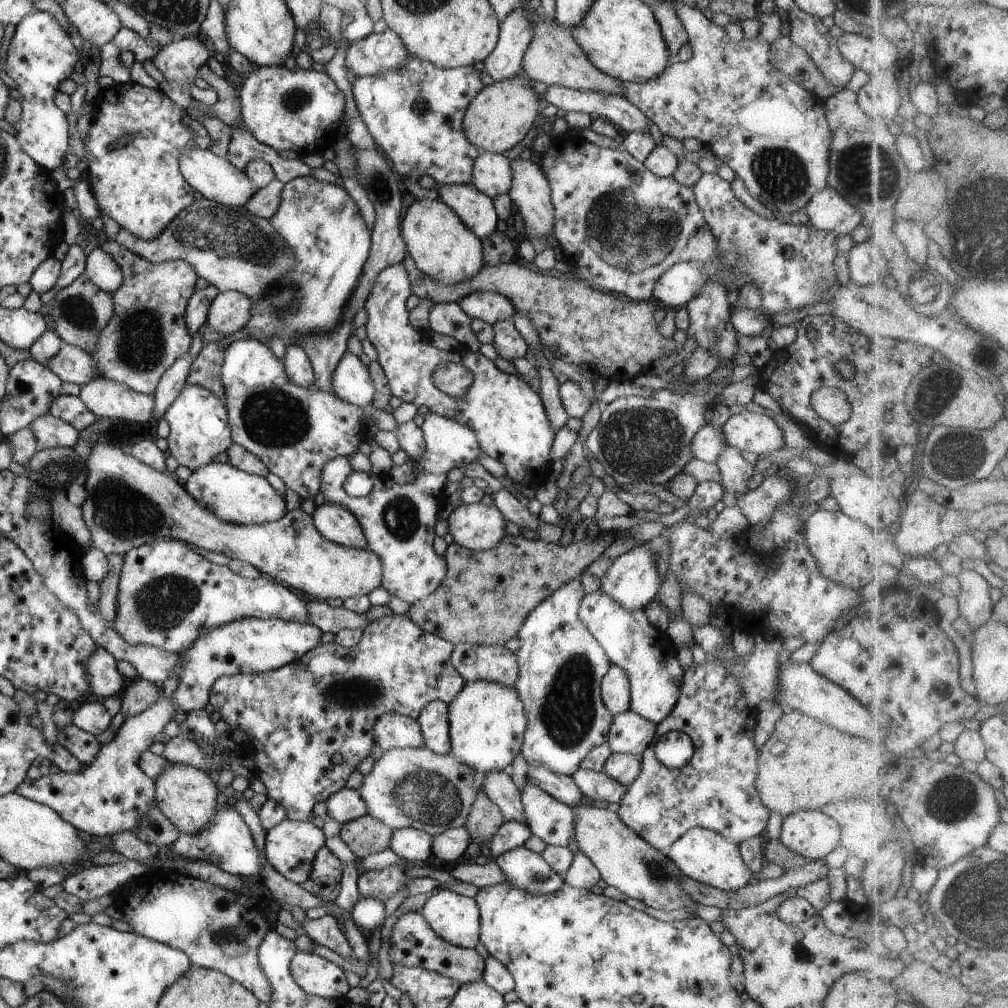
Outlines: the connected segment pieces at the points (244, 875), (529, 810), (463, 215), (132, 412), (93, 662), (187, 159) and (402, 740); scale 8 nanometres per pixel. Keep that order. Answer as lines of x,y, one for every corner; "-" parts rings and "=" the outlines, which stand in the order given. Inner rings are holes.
219,806
216,816
212,816
212,822
202,832
196,834
180,833
178,839
170,846
171,854
182,859
193,861
203,860
217,866
220,870
236,875
247,881
248,878
256,878
264,882
262,876
262,864
260,864
260,852
255,846
253,836
242,819
242,816
234,807
=
526,780
520,796
531,833
546,845
569,846
576,820
573,808
549,796
532,780
=
452,184
438,188
439,200
442,200
460,218
460,221
472,230
475,236
484,240
496,232
499,217
493,200
478,192
472,184
=
99,378
83,385
80,401
97,418
145,423
152,418
154,396
134,392
126,384
=
96,648
94,654
90,654
88,666
88,684
90,684
90,699
105,700
108,697
119,697
126,688
128,682
118,670
116,658
104,650
=
192,141
180,152
178,166
182,176
194,191
200,192
204,199
212,200
217,204
243,208
256,191
254,184
250,182
250,178
245,172
240,172
238,168
234,168
227,159
212,154
209,148
206,150
199,148
=
384,712
374,722
375,744
380,748
421,748
424,746
417,720
396,712

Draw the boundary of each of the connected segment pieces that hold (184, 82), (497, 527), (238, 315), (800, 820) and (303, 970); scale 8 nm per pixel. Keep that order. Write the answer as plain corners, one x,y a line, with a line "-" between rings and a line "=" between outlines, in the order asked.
200,36
175,39
160,48
152,63
162,71
169,83
159,84
159,89
174,104
187,109
192,101
191,88
200,66
214,54
207,40
=
461,504
446,520
453,543
474,551
492,549
506,536
506,520
494,505
=
224,291
212,300
210,304
206,326
215,332
231,335
244,329
250,320
252,302
242,293
=
798,810
784,817
780,839
806,859
825,859
840,844
840,826
820,810
=
297,952
290,973
305,994
326,1000
344,997
350,990
343,969
318,954

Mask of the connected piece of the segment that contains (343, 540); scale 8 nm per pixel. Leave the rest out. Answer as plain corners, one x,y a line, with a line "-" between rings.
325,502
317,506
311,516
316,530
330,542
346,546
346,548
358,548
358,550
370,550
366,536
358,523
358,520
340,504

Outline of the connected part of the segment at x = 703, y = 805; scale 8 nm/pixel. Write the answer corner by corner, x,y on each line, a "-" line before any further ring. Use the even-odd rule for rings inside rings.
708,656
706,662
702,665
696,664
694,662
688,670
685,671
684,676
680,680
680,694
677,698
677,702
674,706
674,709
656,726
656,740
658,738
662,738
666,732
684,732
684,734
688,734
690,739
692,740
692,744
694,744
694,756
682,766
682,768
666,768
662,762
658,762
656,760
655,751
654,751
654,743
648,746
648,749
641,755
640,764
642,764
642,768
640,768
640,774
636,780
632,782
628,786
628,791
624,794
622,800
620,800
620,808
618,808
618,815
622,823
632,830
632,832
636,832
642,840
646,840
648,844
652,844
653,848
656,850
660,850
660,852
667,852
670,849
672,844
676,843
676,840
683,836
686,832
690,831
692,828
696,828
700,826
700,828
712,830
716,832
716,834
720,834
720,836
724,836
727,840
732,840
732,842
736,842
736,844
742,843
744,840
748,840
748,838
756,838
756,836
760,836
764,829
766,829
768,820
769,820
769,810
768,808
764,808
762,802
760,802
760,796
758,796
758,791
756,790
756,776
758,773
758,754
759,750
754,744
754,730
756,726
756,722
758,720
758,710
756,707
749,707
746,702
746,692
744,692
744,688
740,686
740,680
736,678
736,676
732,676
728,670
726,670
726,664
722,664
718,658
713,658

